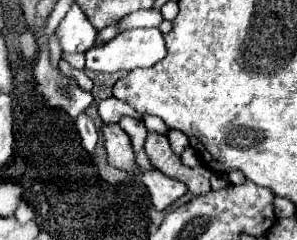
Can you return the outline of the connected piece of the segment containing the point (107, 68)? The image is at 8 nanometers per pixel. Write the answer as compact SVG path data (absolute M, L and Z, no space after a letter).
M159 28L127 30L105 46L87 50L87 70L91 72L119 72L149 68L165 58L165 42Z

